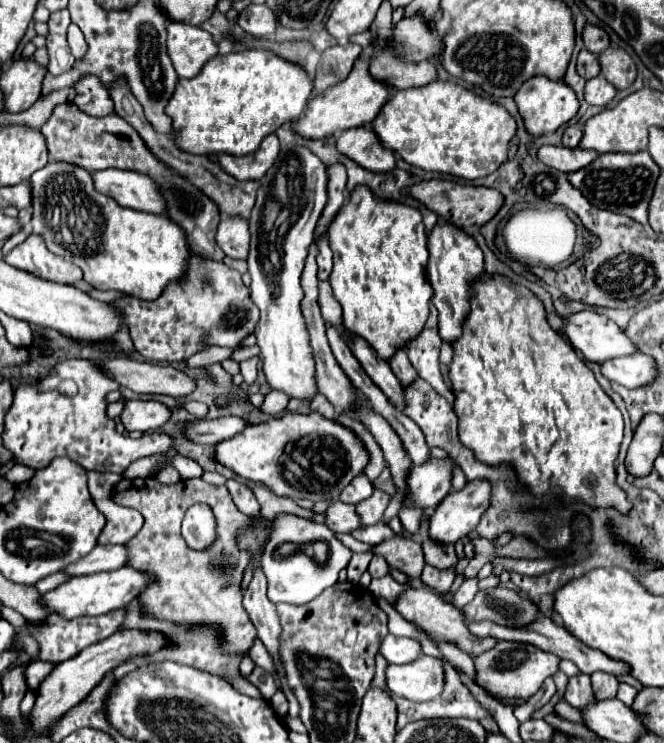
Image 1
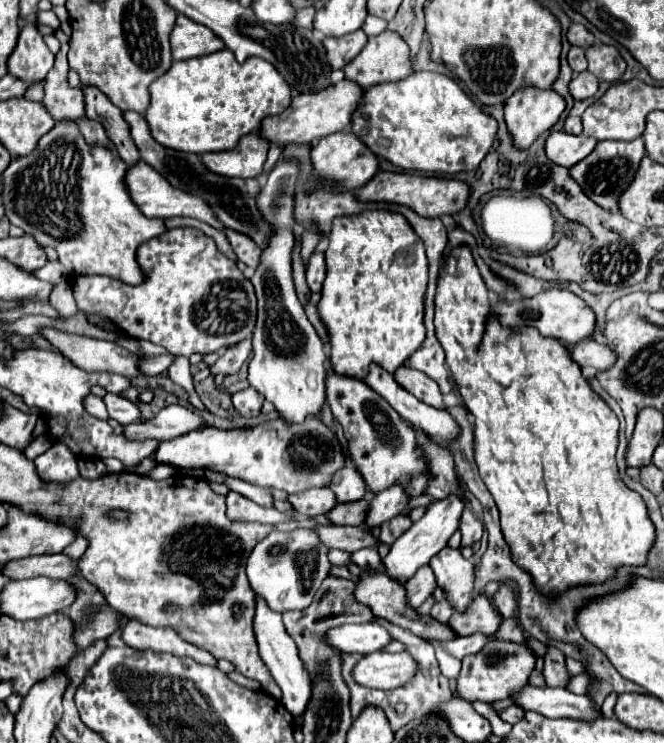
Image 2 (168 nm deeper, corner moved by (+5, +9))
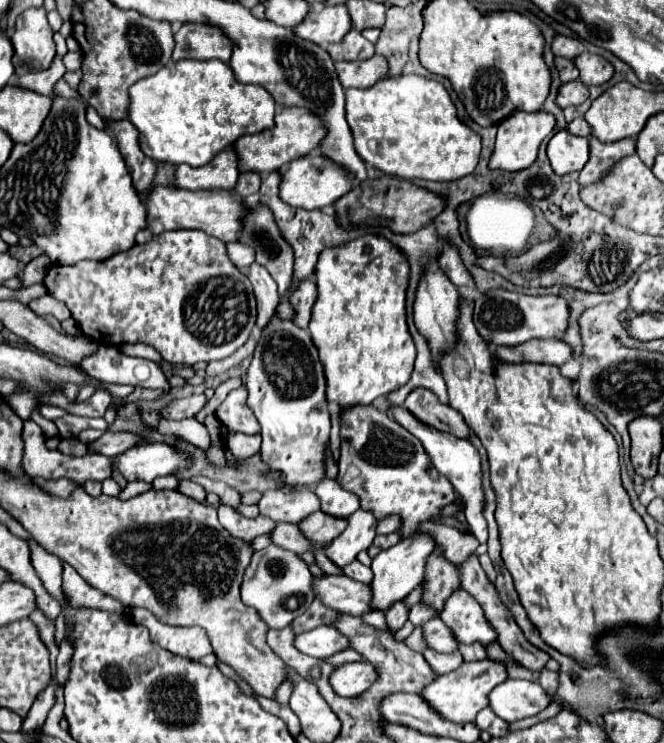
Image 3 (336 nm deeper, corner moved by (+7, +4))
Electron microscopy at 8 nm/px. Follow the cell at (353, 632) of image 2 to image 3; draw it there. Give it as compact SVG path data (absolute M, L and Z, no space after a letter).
M319 626L317 630L309 630L305 634L295 636L295 646L307 656L325 660L341 650L351 648L351 642L335 626Z

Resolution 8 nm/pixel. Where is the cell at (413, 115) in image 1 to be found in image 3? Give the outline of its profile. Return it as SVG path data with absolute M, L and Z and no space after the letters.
M417 74L407 76L391 76L383 78L375 86L367 90L347 90L347 122L355 138L357 154L377 170L387 176L405 178L405 180L459 180L471 174L479 162L481 152L481 136L463 124L457 118L457 108L445 90L445 86L437 80L429 80Z

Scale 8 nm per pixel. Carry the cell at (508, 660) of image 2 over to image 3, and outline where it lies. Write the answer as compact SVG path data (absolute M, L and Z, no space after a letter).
M489 658L481 660L481 662L463 662L455 672L437 676L437 680L433 682L433 686L427 686L425 692L421 692L421 696L425 696L425 700L443 714L443 718L453 720L453 722L473 722L477 712L489 706L489 692L505 682L507 676L507 668L501 662L493 662Z

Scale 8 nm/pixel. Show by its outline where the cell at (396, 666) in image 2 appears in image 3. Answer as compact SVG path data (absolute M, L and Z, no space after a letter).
M367 660L343 664L331 674L331 686L339 696L359 696L377 682L379 674Z

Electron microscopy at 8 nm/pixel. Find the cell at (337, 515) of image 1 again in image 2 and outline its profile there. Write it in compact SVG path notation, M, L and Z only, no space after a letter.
M321 487L321 489L307 489L303 493L293 493L287 497L287 501L291 503L291 507L297 513L315 517L315 515L325 515L335 507L335 495L331 493L329 487Z

